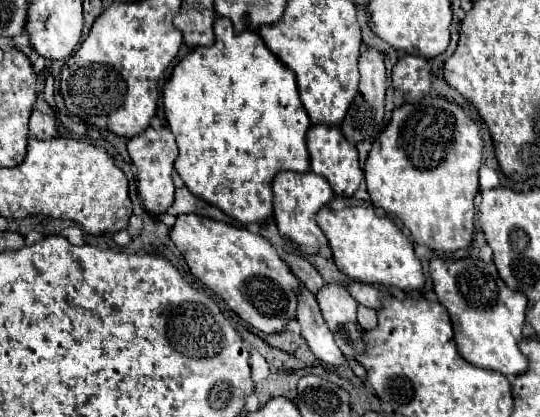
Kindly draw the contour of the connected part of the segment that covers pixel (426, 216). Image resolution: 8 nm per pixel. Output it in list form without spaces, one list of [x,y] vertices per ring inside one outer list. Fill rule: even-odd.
[[[425,96],[419,102],[405,102],[393,110],[393,118],[377,138],[377,150],[369,152],[365,162],[367,192],[375,208],[383,208],[385,214],[397,216],[405,228],[409,228],[417,244],[425,244],[437,252],[457,252],[469,248],[473,240],[475,218],[475,194],[479,192],[479,168],[483,164],[483,140],[477,124],[465,114],[465,110],[441,96]]]

